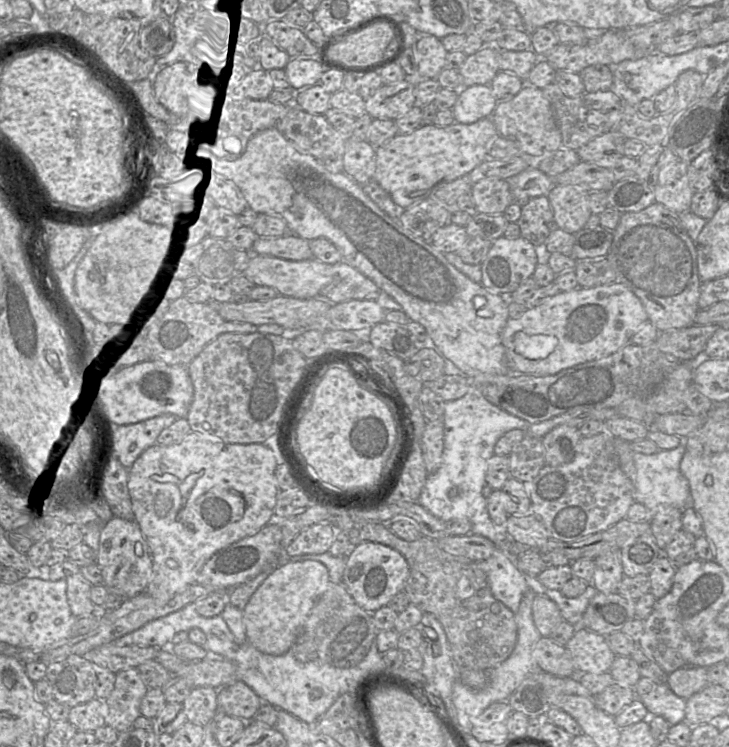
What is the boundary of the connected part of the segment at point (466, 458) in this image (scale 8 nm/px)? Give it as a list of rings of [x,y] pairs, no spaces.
[[[478,391],[445,403],[444,449],[442,463],[436,472],[429,474],[418,502],[442,521],[468,520],[471,533],[491,540],[496,546],[507,542],[507,534],[495,525],[488,514],[482,489],[486,485],[487,461],[494,455],[496,442],[513,429],[526,431],[530,423],[491,404]]]

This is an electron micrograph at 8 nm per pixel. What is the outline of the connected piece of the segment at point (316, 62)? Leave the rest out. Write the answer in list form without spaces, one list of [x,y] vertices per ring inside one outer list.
[[[317,57],[290,58],[284,67],[290,87],[295,91],[319,83],[325,64]]]

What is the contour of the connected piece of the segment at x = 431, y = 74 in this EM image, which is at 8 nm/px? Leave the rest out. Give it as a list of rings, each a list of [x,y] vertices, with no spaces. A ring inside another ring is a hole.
[[[418,34],[413,43],[415,76],[407,76],[406,79],[414,79],[414,86],[423,79],[436,79],[446,66],[447,53],[440,38],[431,34]]]

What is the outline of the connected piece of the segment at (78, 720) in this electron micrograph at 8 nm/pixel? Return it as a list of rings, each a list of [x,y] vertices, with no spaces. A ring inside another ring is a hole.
[[[94,698],[70,708],[68,721],[79,731],[91,731],[106,725],[108,706],[106,699]]]

